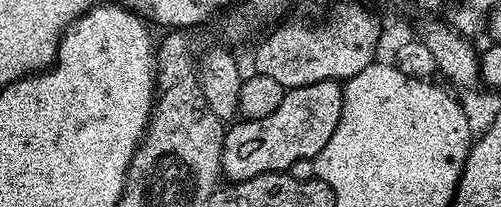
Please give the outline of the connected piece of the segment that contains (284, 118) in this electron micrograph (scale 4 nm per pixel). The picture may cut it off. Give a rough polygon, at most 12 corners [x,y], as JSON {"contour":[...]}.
{"contour":[[341,82],[285,92],[266,119],[227,126],[229,182],[315,159],[342,113]]}

